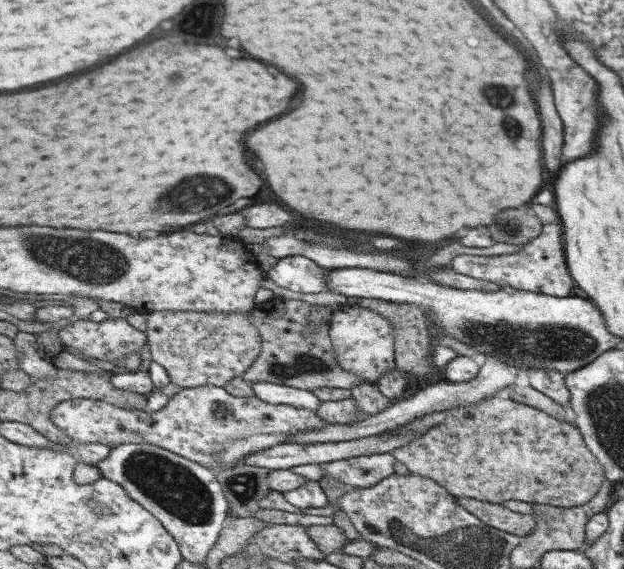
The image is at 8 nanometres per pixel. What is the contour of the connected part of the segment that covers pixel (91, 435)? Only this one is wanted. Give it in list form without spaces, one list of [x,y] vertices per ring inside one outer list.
[[[201,385],[183,388],[177,395],[170,397],[168,404],[159,411],[131,411],[115,404],[93,398],[75,398],[61,402],[53,408],[53,421],[74,443],[104,443],[112,449],[124,443],[150,443],[177,455],[185,456],[194,462],[202,463],[213,471],[220,471],[240,465],[247,455],[267,449],[277,444],[290,443],[295,432],[322,428],[326,421],[317,417],[315,412],[290,405],[273,405],[264,400],[251,397],[236,397],[217,385]]]

